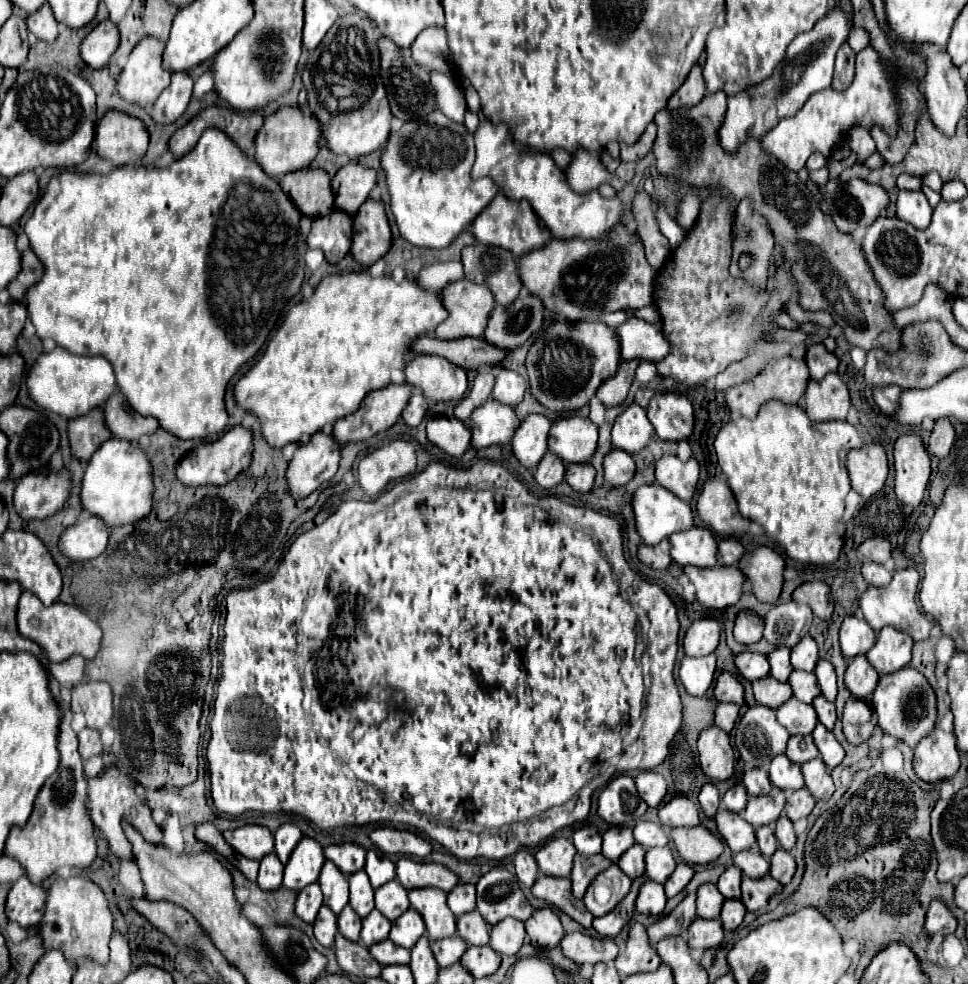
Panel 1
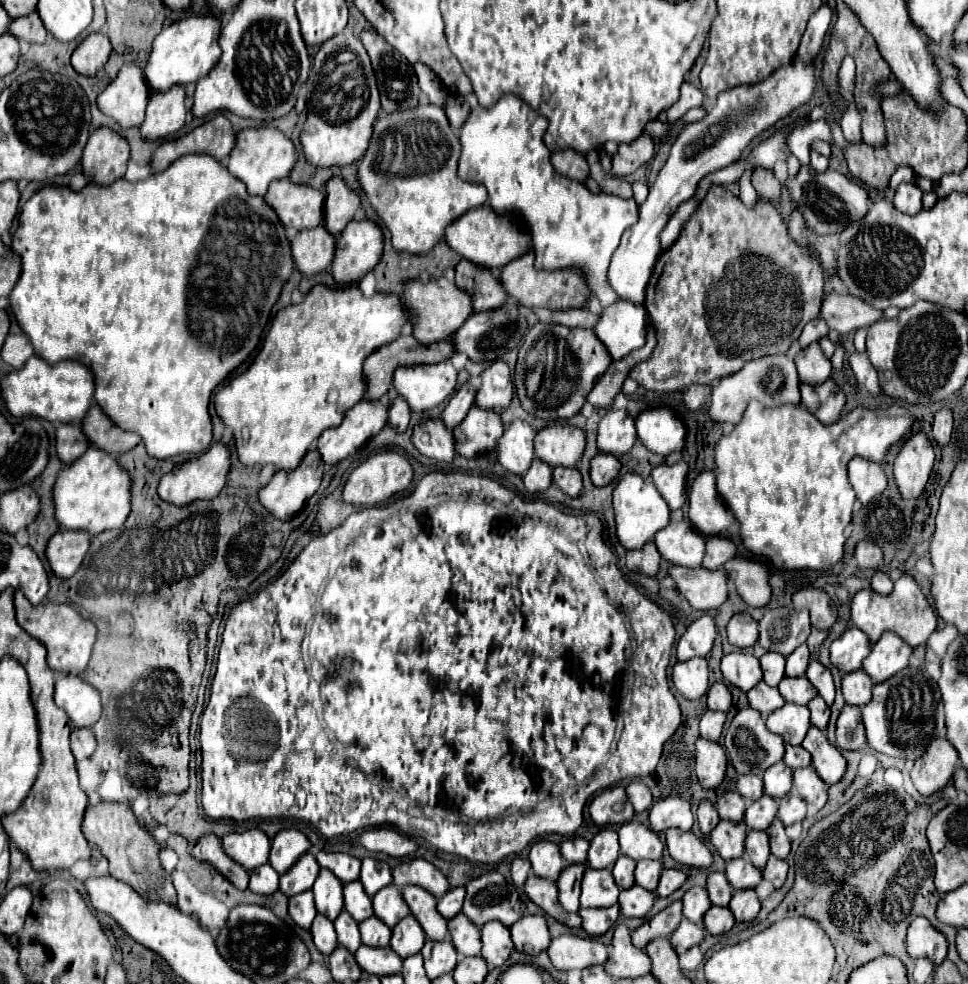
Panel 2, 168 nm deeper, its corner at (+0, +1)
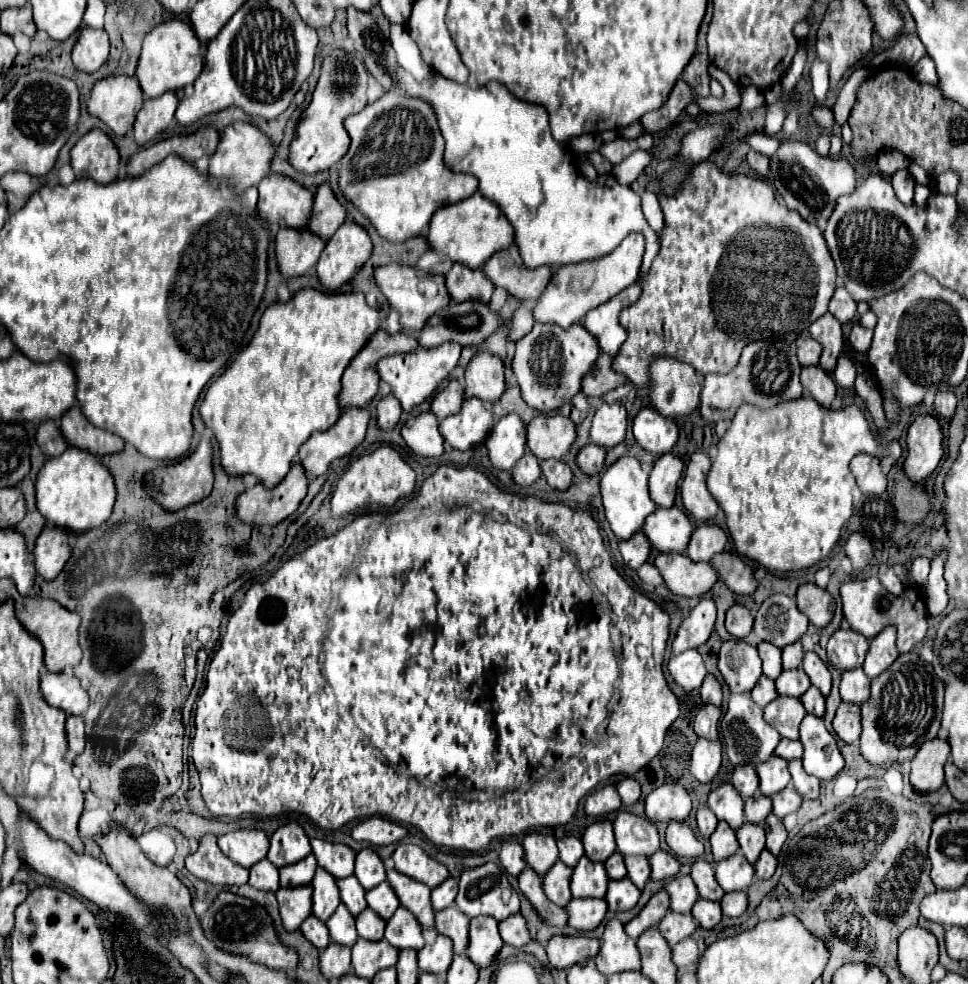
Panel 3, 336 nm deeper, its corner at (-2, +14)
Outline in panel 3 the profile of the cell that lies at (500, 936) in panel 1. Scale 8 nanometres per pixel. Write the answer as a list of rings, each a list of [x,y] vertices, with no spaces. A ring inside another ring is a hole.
[[[480,916],[480,918],[470,920],[470,928],[472,928],[472,940],[468,934],[468,948],[464,954],[478,968],[486,968],[486,966],[494,964],[496,956],[504,944],[498,934],[498,922],[494,918]]]

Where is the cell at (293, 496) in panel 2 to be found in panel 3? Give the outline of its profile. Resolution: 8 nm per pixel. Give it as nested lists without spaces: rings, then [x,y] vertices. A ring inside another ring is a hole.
[[[294,464],[286,478],[272,490],[266,490],[262,484],[242,492],[236,498],[236,516],[244,524],[252,526],[274,526],[286,520],[306,496],[308,480],[304,468]]]

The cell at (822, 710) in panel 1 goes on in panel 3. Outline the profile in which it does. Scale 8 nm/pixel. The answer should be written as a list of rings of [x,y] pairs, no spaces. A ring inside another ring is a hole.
[[[810,686],[806,690],[806,694],[800,696],[800,702],[802,702],[802,706],[808,714],[814,714],[814,716],[820,716],[820,718],[824,716],[824,696],[814,686]]]

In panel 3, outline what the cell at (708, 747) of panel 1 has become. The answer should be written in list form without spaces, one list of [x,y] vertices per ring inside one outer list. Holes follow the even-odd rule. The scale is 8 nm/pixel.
[[[698,738],[690,760],[692,776],[702,784],[712,782],[712,778],[720,770],[720,762],[722,762],[722,744],[718,740]]]

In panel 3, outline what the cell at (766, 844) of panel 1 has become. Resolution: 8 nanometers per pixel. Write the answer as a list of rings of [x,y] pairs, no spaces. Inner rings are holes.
[[[744,824],[740,826],[740,830],[736,830],[736,838],[740,844],[740,852],[744,854],[744,858],[748,858],[748,862],[756,862],[756,858],[760,856],[760,852],[764,850],[764,838],[766,832],[762,826],[756,824]]]

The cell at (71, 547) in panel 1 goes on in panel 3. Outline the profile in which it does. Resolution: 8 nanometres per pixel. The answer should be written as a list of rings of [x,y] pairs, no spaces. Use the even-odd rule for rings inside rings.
[[[46,526],[40,536],[36,538],[34,544],[34,564],[36,564],[36,572],[44,578],[44,580],[54,580],[60,570],[64,568],[64,564],[68,562],[68,558],[72,556],[72,548],[66,542],[68,540],[68,532],[62,528],[54,528],[54,526]]]

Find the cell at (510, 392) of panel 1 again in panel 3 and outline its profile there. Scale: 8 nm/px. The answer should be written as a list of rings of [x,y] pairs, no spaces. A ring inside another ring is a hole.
[[[478,352],[466,368],[466,398],[480,398],[486,404],[496,402],[504,392],[504,362],[498,354]]]

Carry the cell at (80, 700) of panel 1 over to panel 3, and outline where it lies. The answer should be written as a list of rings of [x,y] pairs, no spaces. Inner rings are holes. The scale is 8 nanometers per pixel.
[[[42,672],[40,674],[40,690],[44,700],[70,714],[84,714],[88,708],[88,692],[74,676],[66,674],[54,674],[54,672]]]

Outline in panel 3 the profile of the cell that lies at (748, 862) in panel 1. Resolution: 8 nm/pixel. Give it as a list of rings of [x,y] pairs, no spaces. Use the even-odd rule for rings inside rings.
[[[740,852],[718,862],[714,870],[716,870],[716,882],[724,892],[746,890],[754,880],[754,866]]]

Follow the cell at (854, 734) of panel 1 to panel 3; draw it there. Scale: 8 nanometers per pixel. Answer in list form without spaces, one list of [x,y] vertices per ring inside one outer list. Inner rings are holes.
[[[842,702],[836,710],[834,732],[846,744],[856,744],[860,738],[860,706]]]

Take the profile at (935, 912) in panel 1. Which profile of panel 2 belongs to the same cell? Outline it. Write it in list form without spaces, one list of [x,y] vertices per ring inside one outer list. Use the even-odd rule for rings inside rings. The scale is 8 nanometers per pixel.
[[[918,917],[908,927],[908,953],[912,957],[930,957],[936,965],[940,965],[948,951],[948,941],[942,931],[932,927],[926,917]]]

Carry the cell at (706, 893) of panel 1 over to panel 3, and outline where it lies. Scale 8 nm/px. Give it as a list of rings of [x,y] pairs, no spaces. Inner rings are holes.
[[[676,876],[668,884],[664,884],[664,890],[670,896],[670,910],[678,914],[690,914],[694,902],[698,900],[698,890],[690,876]]]

